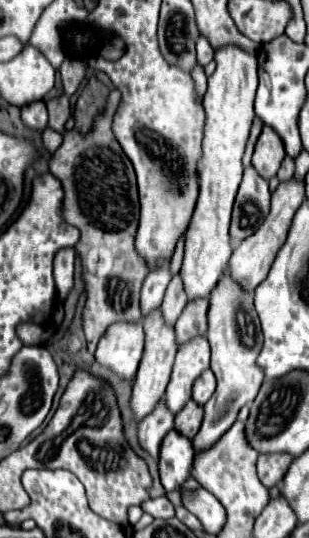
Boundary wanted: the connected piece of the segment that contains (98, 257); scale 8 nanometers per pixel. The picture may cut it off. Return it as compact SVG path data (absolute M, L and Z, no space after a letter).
M119 92L107 96L105 110L93 120L89 134L77 130L65 130L69 118L69 104L65 96L57 96L45 102L49 112L49 128L63 136L63 144L53 154L49 170L61 180L65 190L63 216L69 224L79 228L81 238L75 246L83 264L83 284L87 292L83 308L83 330L87 336L89 352L95 352L103 332L117 320L139 322L139 292L143 278L149 274L149 266L141 262L135 248L135 234L139 226L139 198L135 172L111 132L111 120L119 106Z

